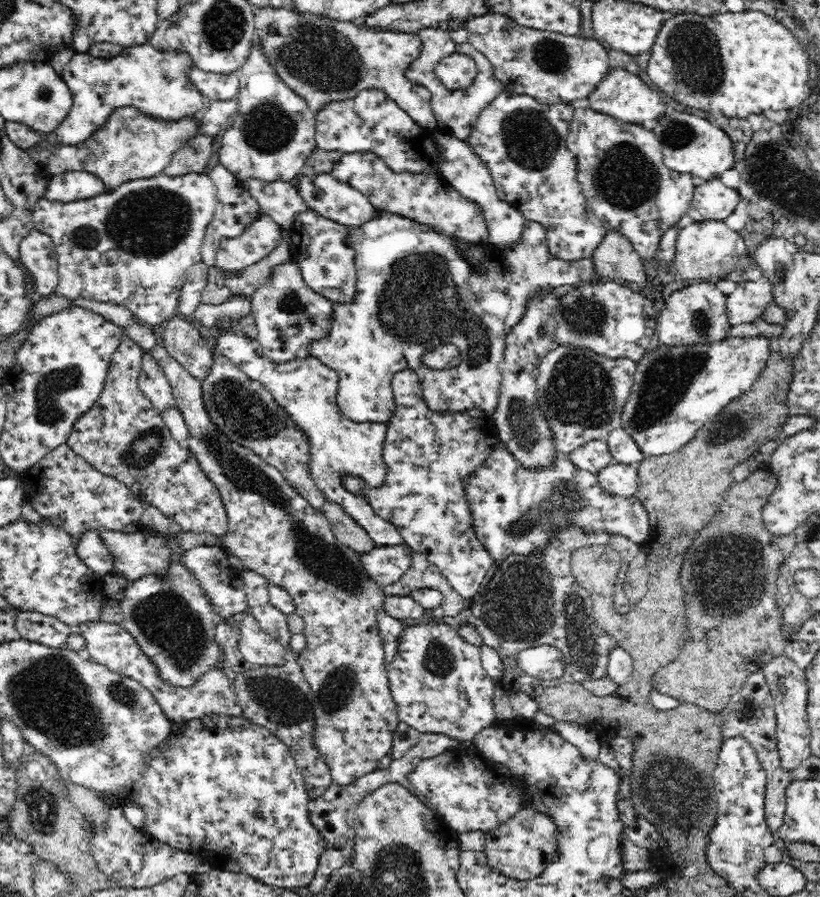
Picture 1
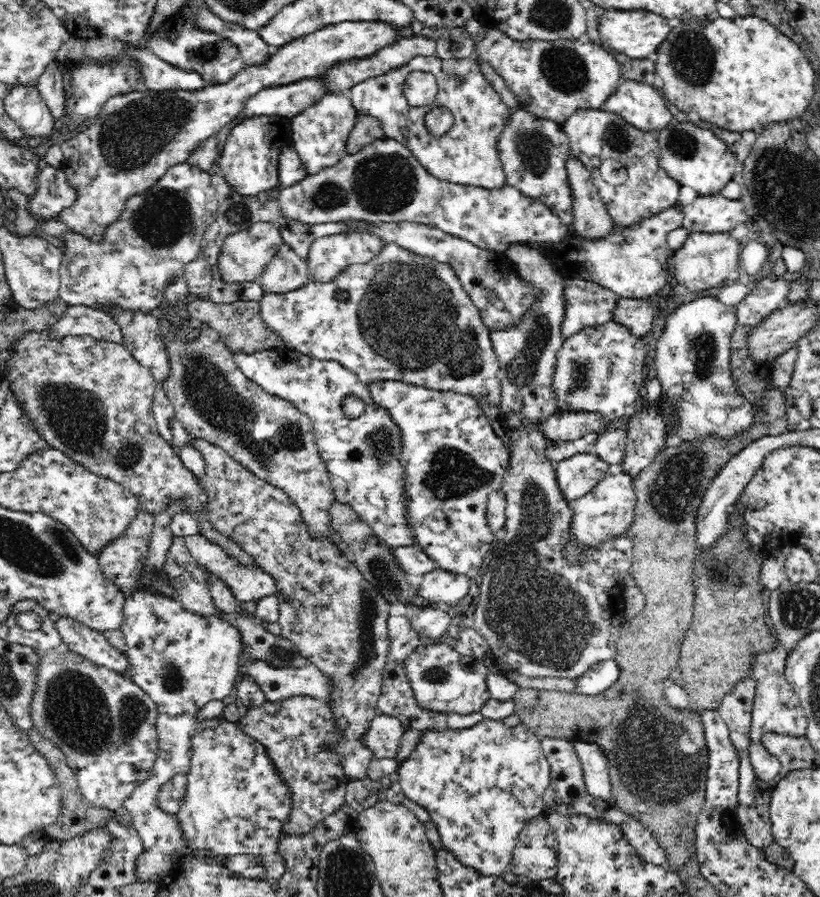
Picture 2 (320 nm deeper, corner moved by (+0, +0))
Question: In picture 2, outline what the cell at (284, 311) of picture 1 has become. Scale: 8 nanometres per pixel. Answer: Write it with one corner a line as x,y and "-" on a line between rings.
284,243
278,254
266,264
262,276
257,282
268,294
286,294
294,292
311,281
307,262

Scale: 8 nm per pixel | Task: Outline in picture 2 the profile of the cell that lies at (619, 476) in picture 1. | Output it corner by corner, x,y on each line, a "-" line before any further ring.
613,468
596,488
587,492
582,498
574,500
574,518
572,518
572,533
574,538
566,546
564,555
572,560
581,560
579,552
584,545
597,545
608,537
623,536
625,530
632,524
637,505
637,494
632,485
632,475
618,468

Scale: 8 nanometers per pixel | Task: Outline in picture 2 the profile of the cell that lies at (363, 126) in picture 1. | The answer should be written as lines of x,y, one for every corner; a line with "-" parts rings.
325,92
318,100
315,100
309,108
302,110
292,119
292,139
294,149
302,157
308,174
313,175
321,168
335,165
341,158
344,158
348,135
352,132
358,110
354,107
349,93
328,93

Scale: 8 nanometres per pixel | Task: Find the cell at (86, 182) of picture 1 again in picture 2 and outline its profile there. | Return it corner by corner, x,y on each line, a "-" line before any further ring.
46,165
36,178
37,191
30,196
28,211
38,220
50,220
78,200
78,187
70,184
66,173
60,168

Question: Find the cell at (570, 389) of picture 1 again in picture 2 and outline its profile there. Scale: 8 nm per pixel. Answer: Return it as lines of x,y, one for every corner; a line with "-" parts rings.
612,322
584,328
565,338
556,356
552,380
557,414
585,412
597,414
605,424
618,424
639,401
646,347
643,339
636,339
628,329

